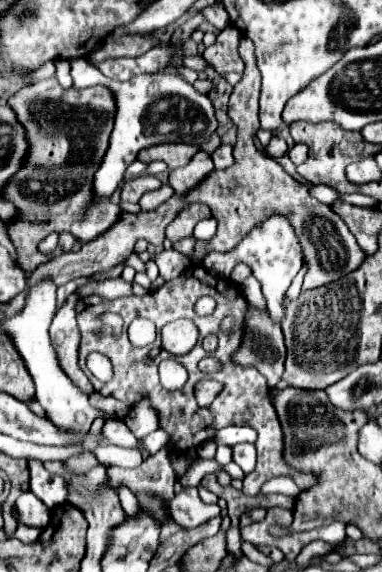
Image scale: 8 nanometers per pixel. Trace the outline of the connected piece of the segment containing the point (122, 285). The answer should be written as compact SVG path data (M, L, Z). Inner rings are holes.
M118 277L118 279L106 279L106 281L88 281L78 291L84 297L86 295L100 295L104 299L118 299L118 297L130 295L130 283L126 283L122 277Z

